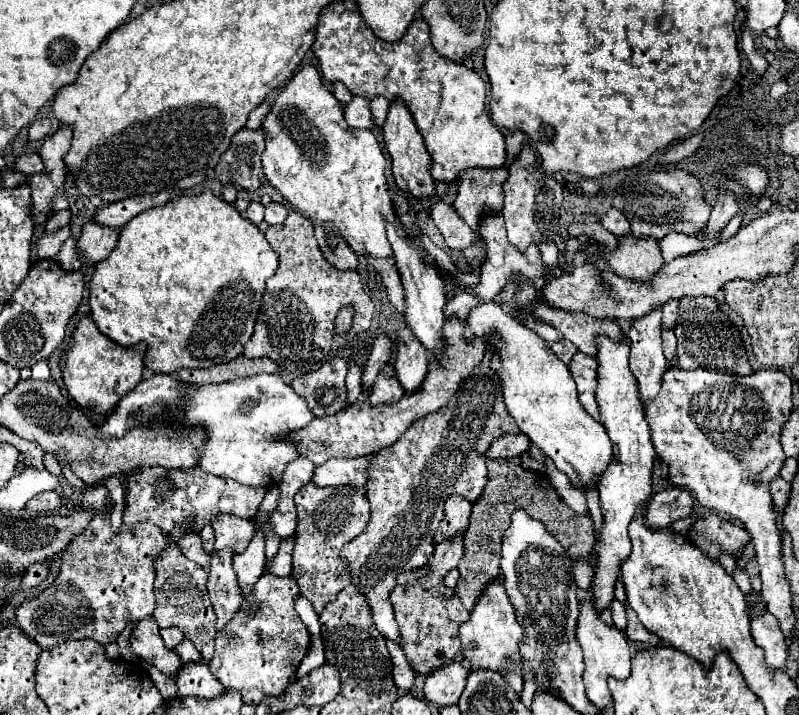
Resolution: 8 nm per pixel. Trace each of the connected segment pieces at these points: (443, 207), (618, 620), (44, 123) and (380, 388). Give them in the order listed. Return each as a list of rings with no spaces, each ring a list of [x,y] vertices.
[[[436,201],[430,207],[430,217],[436,223],[436,227],[440,227],[446,245],[450,249],[466,249],[468,245],[474,243],[474,233],[472,229],[460,219],[460,215],[456,213],[456,209],[444,201]]]
[[[612,601],[612,619],[614,619],[614,625],[618,627],[618,629],[626,629],[626,611],[624,611],[624,605],[620,603],[620,601]]]
[[[42,117],[42,119],[36,119],[32,125],[30,125],[30,141],[40,141],[44,137],[50,135],[50,119],[48,117]]]
[[[380,377],[380,379],[376,379],[376,383],[372,387],[372,395],[368,397],[368,401],[372,405],[382,405],[382,403],[396,403],[402,397],[404,397],[404,389],[400,387],[398,379]]]

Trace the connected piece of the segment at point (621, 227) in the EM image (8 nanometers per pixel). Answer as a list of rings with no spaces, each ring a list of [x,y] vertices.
[[[610,209],[604,217],[602,217],[602,221],[600,221],[602,225],[604,225],[604,229],[606,231],[610,231],[610,233],[614,233],[616,237],[624,237],[624,235],[628,235],[630,233],[630,227],[628,227],[628,219],[622,215],[622,211],[618,211],[618,209]]]

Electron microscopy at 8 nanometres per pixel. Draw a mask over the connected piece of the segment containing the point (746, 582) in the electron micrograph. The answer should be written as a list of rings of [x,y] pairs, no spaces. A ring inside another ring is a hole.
[[[736,567],[736,569],[734,569],[734,575],[732,575],[732,579],[734,579],[734,581],[736,581],[736,585],[742,589],[742,593],[750,593],[750,591],[752,591],[750,577],[748,577],[748,573],[746,573],[744,569]]]

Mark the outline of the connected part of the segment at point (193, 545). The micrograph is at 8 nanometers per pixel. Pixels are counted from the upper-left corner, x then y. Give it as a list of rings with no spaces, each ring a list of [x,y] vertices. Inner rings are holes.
[[[188,533],[188,535],[184,535],[184,537],[180,539],[180,549],[182,549],[182,553],[184,553],[190,561],[198,563],[200,567],[206,569],[206,567],[210,565],[212,553],[206,553],[206,551],[204,551],[202,539],[200,539],[198,533]]]

